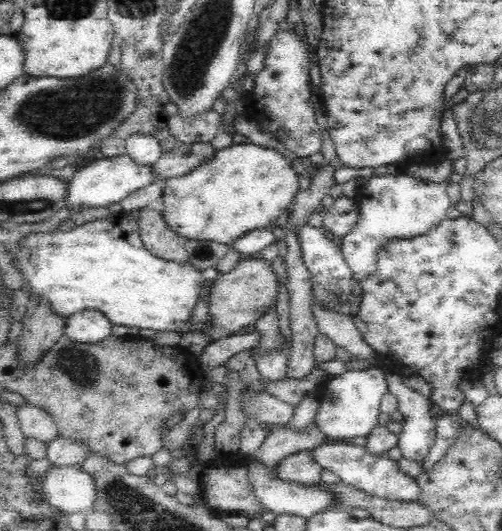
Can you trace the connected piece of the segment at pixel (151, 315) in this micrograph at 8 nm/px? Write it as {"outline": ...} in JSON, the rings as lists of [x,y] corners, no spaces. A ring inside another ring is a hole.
{"outline":[[[111,216],[109,218],[103,218],[103,220],[97,220],[97,222],[91,222],[85,224],[85,226],[79,226],[79,228],[73,228],[69,232],[55,232],[55,234],[43,234],[37,236],[29,236],[27,240],[21,242],[19,251],[17,253],[16,264],[19,270],[22,270],[26,282],[31,286],[31,295],[41,295],[45,299],[53,301],[55,311],[65,313],[69,316],[75,311],[83,310],[84,308],[98,308],[103,311],[105,315],[113,321],[113,325],[120,325],[126,327],[137,327],[138,329],[149,329],[157,332],[175,332],[175,333],[186,333],[189,336],[189,330],[195,326],[195,308],[197,304],[201,302],[201,296],[203,296],[203,285],[205,284],[205,276],[203,271],[199,270],[193,263],[188,260],[183,261],[172,261],[167,260],[160,256],[155,256],[154,253],[149,252],[141,242],[139,235],[137,234],[135,223],[130,218],[122,218]]]}

